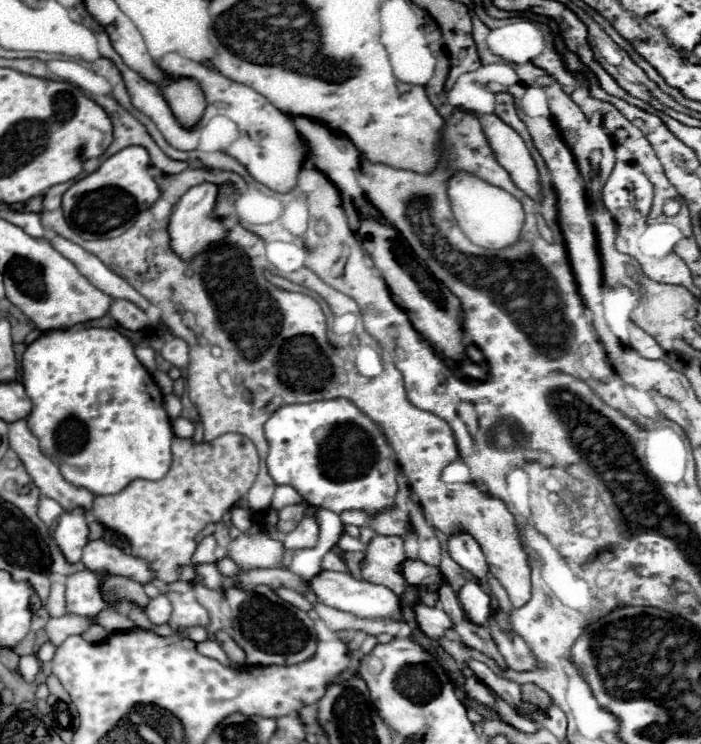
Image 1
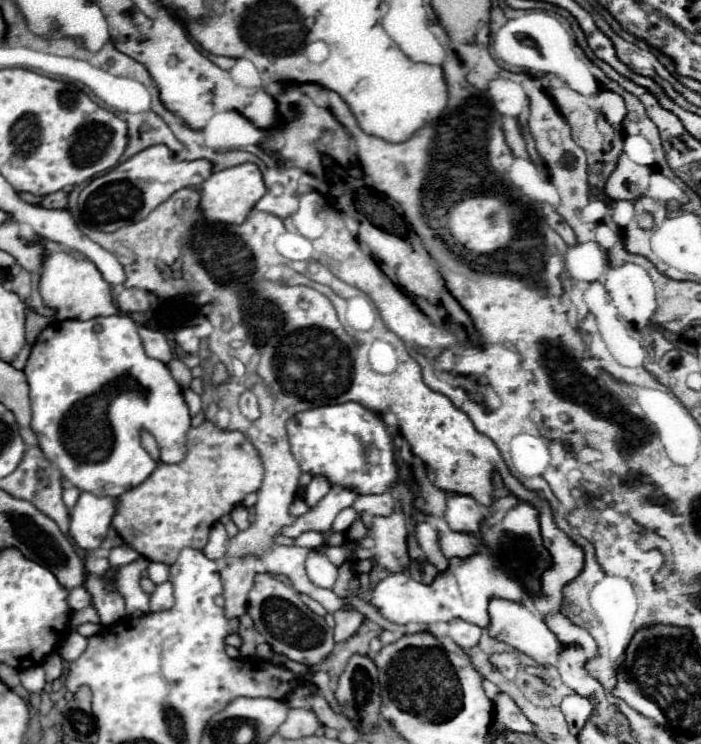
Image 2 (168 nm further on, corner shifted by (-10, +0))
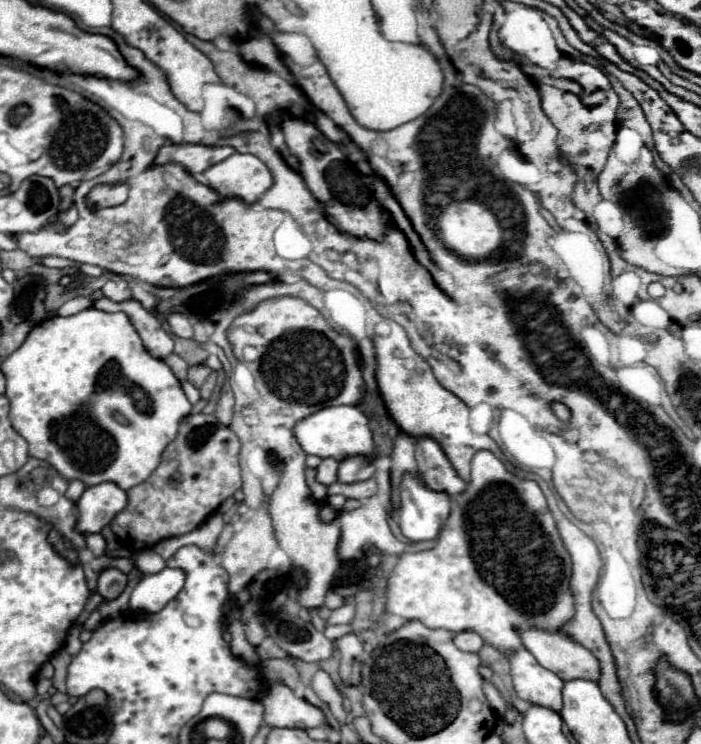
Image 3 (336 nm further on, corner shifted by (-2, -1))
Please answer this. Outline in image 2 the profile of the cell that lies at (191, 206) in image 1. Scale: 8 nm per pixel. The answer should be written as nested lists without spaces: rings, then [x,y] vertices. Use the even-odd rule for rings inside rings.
[[[242,163],[242,165],[234,165],[230,169],[214,171],[202,183],[200,191],[202,191],[200,209],[204,211],[204,217],[208,221],[236,223],[238,225],[238,223],[242,223],[246,219],[246,215],[256,205],[256,201],[262,199],[262,195],[266,193],[266,185],[264,185],[264,177],[262,177],[262,171],[258,169],[258,165],[254,165],[254,163]]]

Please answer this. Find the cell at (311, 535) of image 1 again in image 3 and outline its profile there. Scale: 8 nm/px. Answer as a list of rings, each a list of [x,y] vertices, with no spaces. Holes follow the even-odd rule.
[[[350,458],[346,462],[340,462],[338,468],[338,482],[342,484],[354,484],[354,482],[364,482],[374,476],[376,466],[368,464],[364,458]]]

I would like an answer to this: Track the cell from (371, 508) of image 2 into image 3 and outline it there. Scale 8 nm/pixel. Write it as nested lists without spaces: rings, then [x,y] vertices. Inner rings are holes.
[[[366,480],[366,482],[356,482],[354,486],[338,486],[334,482],[334,486],[328,486],[328,494],[342,494],[346,498],[354,498],[354,500],[362,500],[362,498],[370,498],[376,494],[376,480]]]

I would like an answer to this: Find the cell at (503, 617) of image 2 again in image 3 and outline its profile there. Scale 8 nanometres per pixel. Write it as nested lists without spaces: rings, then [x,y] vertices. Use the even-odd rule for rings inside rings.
[[[518,628],[516,632],[520,634],[524,648],[538,660],[538,664],[558,674],[558,678],[562,678],[564,682],[574,680],[574,678],[596,680],[600,676],[598,660],[592,656],[592,652],[586,650],[582,644],[574,642],[572,638],[568,638],[566,634],[556,632],[556,630],[542,630],[542,628]]]

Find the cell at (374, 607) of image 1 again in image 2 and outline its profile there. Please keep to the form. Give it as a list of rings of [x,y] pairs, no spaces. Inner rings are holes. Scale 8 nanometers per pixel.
[[[496,471],[492,475],[492,487],[494,487],[494,501],[490,505],[490,511],[504,511],[504,513],[508,511],[506,539],[502,531],[500,533],[502,543],[498,547],[490,547],[484,543],[484,549],[472,557],[448,559],[448,569],[444,573],[438,573],[430,585],[410,581],[404,573],[388,575],[376,587],[368,589],[368,601],[376,605],[388,621],[394,621],[398,625],[406,623],[430,625],[440,621],[448,623],[458,617],[462,621],[486,629],[490,627],[490,615],[488,615],[490,599],[508,599],[514,603],[522,603],[524,595],[538,595],[542,587],[540,581],[542,573],[552,565],[552,557],[544,547],[540,535],[540,521],[538,521],[540,511],[534,505],[524,503],[514,493],[510,493]]]

